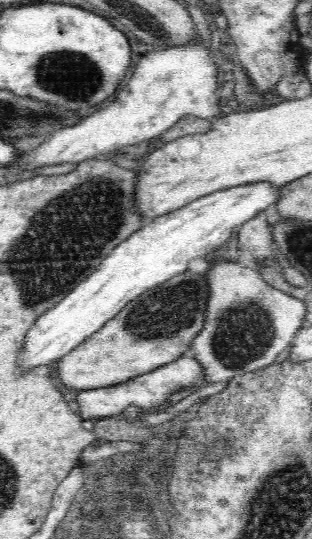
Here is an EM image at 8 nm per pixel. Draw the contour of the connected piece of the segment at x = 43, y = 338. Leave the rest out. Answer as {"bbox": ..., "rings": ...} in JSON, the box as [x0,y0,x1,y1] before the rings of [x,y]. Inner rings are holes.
{"bbox":[18,183,281,372],"rings":[[[250,183],[240,187],[234,187],[224,191],[216,191],[210,195],[204,195],[188,203],[188,205],[175,209],[162,217],[146,220],[145,225],[116,246],[96,268],[88,279],[82,280],[78,287],[66,295],[60,303],[52,309],[44,311],[32,325],[32,329],[24,337],[24,347],[20,351],[18,364],[20,370],[25,372],[39,365],[52,364],[56,359],[64,357],[75,347],[78,347],[87,337],[96,333],[107,321],[116,317],[126,304],[132,302],[136,297],[152,290],[156,285],[168,281],[171,277],[184,273],[188,270],[188,263],[196,257],[205,257],[208,253],[220,249],[230,235],[235,233],[237,228],[248,222],[254,215],[264,211],[268,207],[274,208],[276,201],[280,200],[281,187],[275,187],[272,183]]]}

